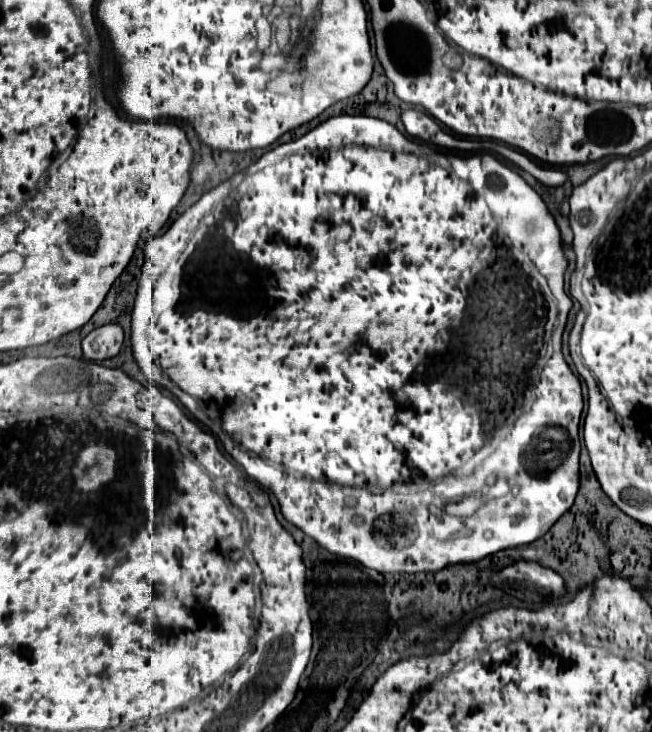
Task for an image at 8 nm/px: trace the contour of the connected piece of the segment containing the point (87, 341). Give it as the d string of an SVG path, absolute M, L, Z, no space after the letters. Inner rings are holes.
M104 324L94 328L84 340L82 350L86 360L106 360L120 352L124 344L124 330L118 324Z

